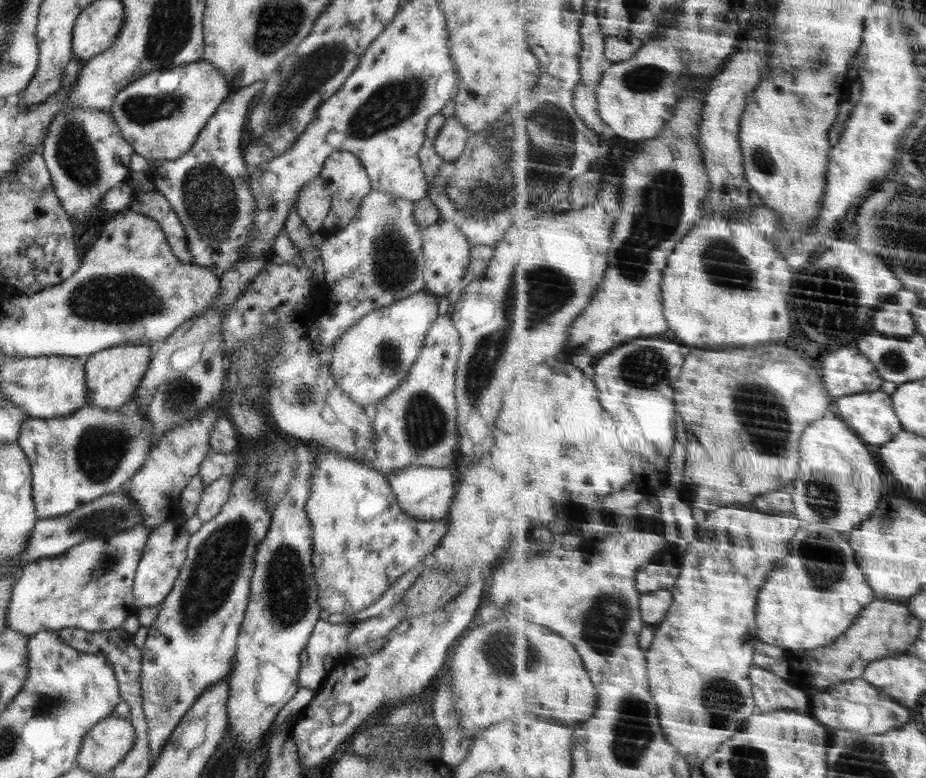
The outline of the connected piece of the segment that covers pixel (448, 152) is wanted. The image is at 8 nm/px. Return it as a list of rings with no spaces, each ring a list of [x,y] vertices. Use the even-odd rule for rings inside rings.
[[[455,117],[445,120],[434,140],[434,148],[444,160],[453,163],[466,150],[469,130]]]

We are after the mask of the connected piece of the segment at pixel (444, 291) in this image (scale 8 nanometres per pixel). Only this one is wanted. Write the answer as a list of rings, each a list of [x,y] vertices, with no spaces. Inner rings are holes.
[[[440,217],[434,224],[425,227],[422,252],[425,260],[423,275],[426,282],[426,292],[441,298],[447,296],[450,290],[458,286],[466,269],[468,269],[471,247],[466,235],[451,220]]]

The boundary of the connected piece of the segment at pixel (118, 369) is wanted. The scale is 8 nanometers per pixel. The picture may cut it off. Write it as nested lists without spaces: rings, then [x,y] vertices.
[[[123,343],[120,346],[106,348],[85,357],[85,383],[87,386],[87,404],[92,404],[101,410],[121,408],[131,399],[140,386],[142,377],[150,364],[152,346],[139,343]]]

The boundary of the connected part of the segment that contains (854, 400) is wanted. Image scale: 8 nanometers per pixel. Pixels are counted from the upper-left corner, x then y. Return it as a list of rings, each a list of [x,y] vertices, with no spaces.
[[[861,392],[840,400],[840,416],[866,442],[888,444],[905,430],[898,416],[893,395],[880,392]]]

